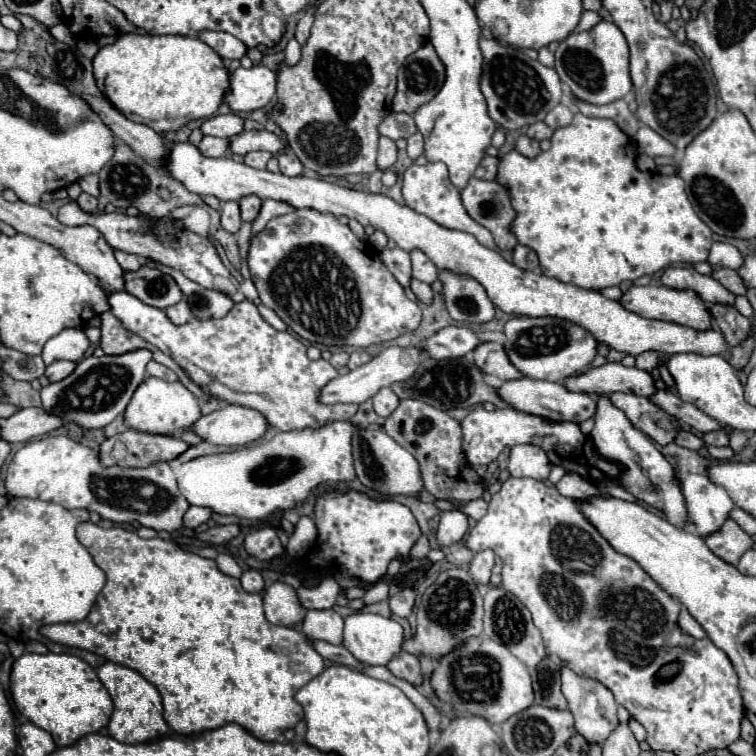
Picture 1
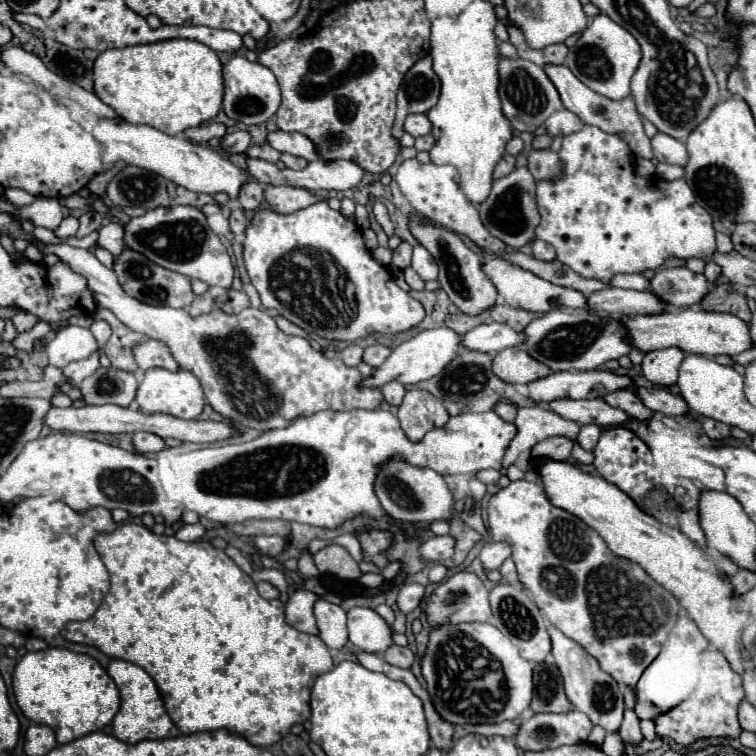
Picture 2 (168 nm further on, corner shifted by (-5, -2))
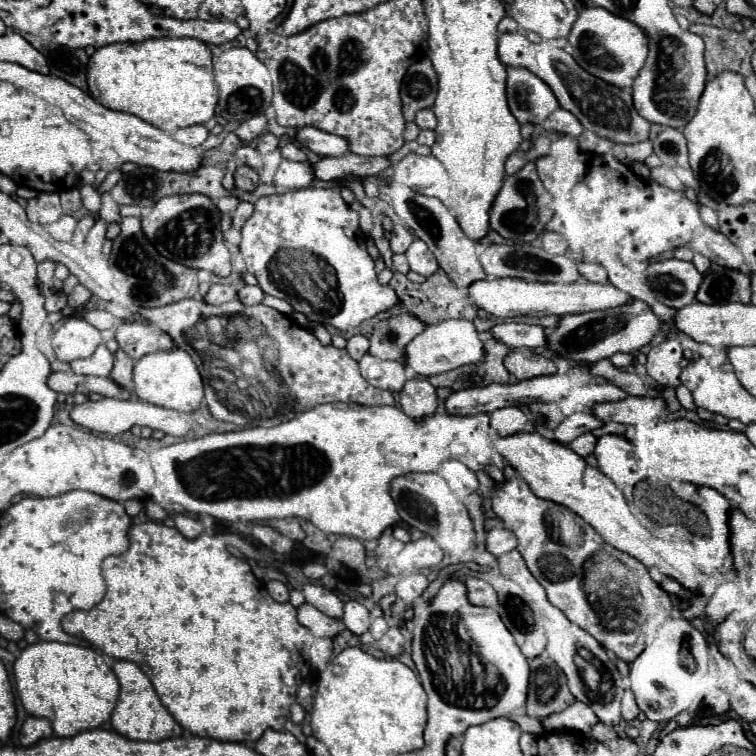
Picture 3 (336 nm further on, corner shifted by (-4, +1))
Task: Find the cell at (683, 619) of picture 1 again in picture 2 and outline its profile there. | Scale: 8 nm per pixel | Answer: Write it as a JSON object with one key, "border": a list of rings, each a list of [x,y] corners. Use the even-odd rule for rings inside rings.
{"border":[[[679,616],[677,624],[671,628],[665,644],[661,646],[659,656],[653,660],[653,664],[649,664],[649,668],[645,668],[645,672],[641,674],[641,680],[637,682],[635,714],[639,718],[655,720],[657,716],[669,712],[669,708],[675,708],[677,704],[687,700],[695,686],[697,672],[693,672],[693,668],[697,666],[699,656],[701,656],[701,652],[707,650],[707,646],[709,646],[709,642],[699,632],[697,624],[689,616]]]}

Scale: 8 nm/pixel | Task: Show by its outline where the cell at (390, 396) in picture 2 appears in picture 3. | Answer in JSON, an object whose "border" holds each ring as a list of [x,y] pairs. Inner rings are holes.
{"border":[[[366,353],[358,361],[358,365],[360,365],[362,377],[376,389],[386,389],[394,393],[394,391],[400,391],[406,383],[402,361],[382,361]]]}

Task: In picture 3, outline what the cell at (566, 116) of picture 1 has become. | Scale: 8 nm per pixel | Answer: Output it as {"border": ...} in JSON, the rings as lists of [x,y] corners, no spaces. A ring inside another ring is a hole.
{"border":[[[558,107],[554,113],[550,113],[542,121],[542,127],[544,127],[544,131],[556,131],[556,133],[564,133],[570,137],[578,137],[584,131],[582,123],[570,111],[566,111],[562,107]]]}

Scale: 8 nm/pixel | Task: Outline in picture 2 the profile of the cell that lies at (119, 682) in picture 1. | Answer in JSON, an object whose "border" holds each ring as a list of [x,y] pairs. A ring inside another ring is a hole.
{"border":[[[111,660],[107,666],[109,676],[115,680],[119,692],[121,692],[121,708],[113,718],[113,734],[121,742],[137,744],[141,740],[159,740],[159,738],[171,738],[177,736],[179,730],[171,722],[169,714],[165,712],[161,694],[153,682],[153,678],[137,664],[125,662],[125,660]]]}

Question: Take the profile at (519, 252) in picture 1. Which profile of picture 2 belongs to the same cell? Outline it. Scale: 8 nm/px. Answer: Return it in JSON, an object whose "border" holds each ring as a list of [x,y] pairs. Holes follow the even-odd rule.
{"border":[[[533,240],[533,256],[539,260],[555,260],[555,248],[543,240]]]}

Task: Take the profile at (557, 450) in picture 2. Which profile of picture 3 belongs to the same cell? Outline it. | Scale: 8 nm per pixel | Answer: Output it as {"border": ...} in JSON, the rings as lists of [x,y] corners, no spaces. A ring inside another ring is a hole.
{"border":[[[574,413],[558,423],[558,427],[554,429],[554,441],[562,445],[570,445],[578,435],[582,435],[584,431],[592,431],[598,425],[600,421],[592,413]]]}

